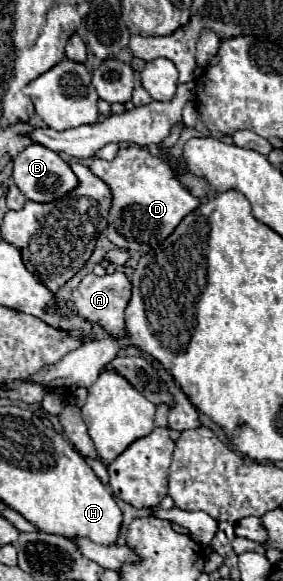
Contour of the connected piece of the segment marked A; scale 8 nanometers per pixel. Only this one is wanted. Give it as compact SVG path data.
M114 272L114 274L106 274L106 276L88 274L80 282L80 286L72 292L72 302L76 306L76 312L84 320L98 324L106 334L110 334L114 338L126 338L128 332L126 332L126 324L124 324L124 310L130 302L130 290L132 290L132 284L124 272Z

